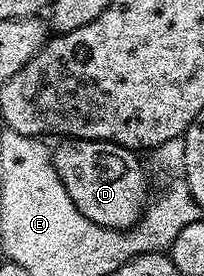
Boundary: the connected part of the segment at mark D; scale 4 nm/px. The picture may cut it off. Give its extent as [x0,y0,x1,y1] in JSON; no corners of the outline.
[52,138,148,232]

